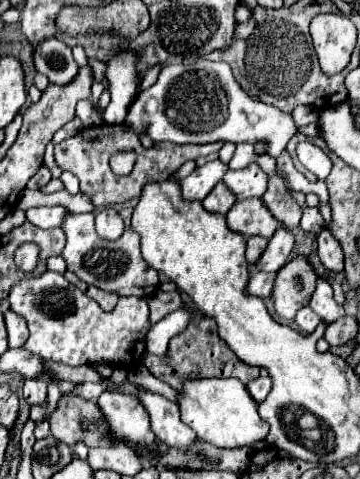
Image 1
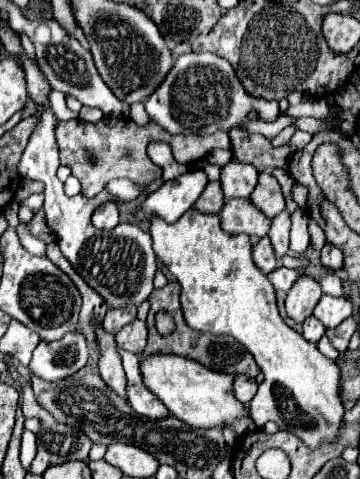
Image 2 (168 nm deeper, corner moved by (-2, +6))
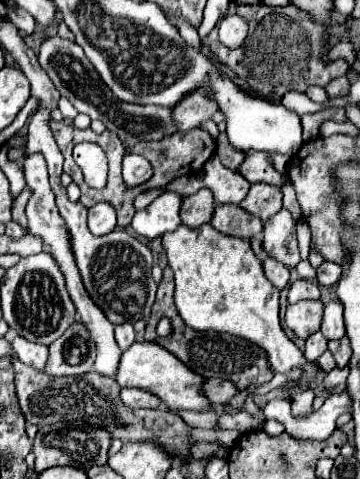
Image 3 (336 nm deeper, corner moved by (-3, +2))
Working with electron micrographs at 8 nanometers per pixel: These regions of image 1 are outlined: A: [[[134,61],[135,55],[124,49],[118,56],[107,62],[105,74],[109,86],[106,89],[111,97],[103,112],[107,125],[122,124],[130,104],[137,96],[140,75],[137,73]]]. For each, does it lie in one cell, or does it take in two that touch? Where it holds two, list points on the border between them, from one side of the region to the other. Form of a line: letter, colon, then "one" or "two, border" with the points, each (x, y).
A: one

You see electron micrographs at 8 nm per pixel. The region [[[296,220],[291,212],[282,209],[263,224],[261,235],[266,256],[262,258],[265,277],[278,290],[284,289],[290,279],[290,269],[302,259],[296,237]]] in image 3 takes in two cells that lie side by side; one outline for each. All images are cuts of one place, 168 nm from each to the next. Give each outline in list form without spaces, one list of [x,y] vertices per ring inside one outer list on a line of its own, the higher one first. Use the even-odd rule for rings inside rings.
[[[282,209],[263,224],[261,235],[266,256],[273,257],[290,269],[297,267],[302,260],[297,247],[295,224],[296,220],[291,216],[291,212]]]
[[[264,256],[262,258],[262,268],[265,277],[275,286],[278,290],[284,289],[290,279],[290,268],[282,263],[279,263],[273,257]]]

